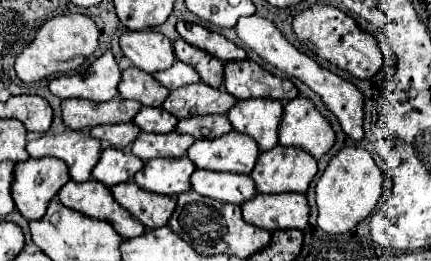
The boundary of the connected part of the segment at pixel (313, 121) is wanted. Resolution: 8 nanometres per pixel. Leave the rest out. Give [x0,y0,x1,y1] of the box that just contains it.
[279,98,335,158]

